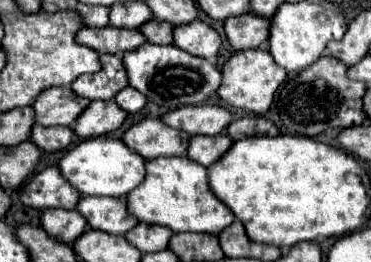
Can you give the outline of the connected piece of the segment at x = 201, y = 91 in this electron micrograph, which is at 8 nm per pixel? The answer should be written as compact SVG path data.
M145 42L139 48L125 52L123 62L129 74L129 84L143 92L149 100L155 100L155 104L167 106L171 110L181 108L177 104L201 104L221 86L221 70L215 64L205 58L191 56L177 46L157 46Z

